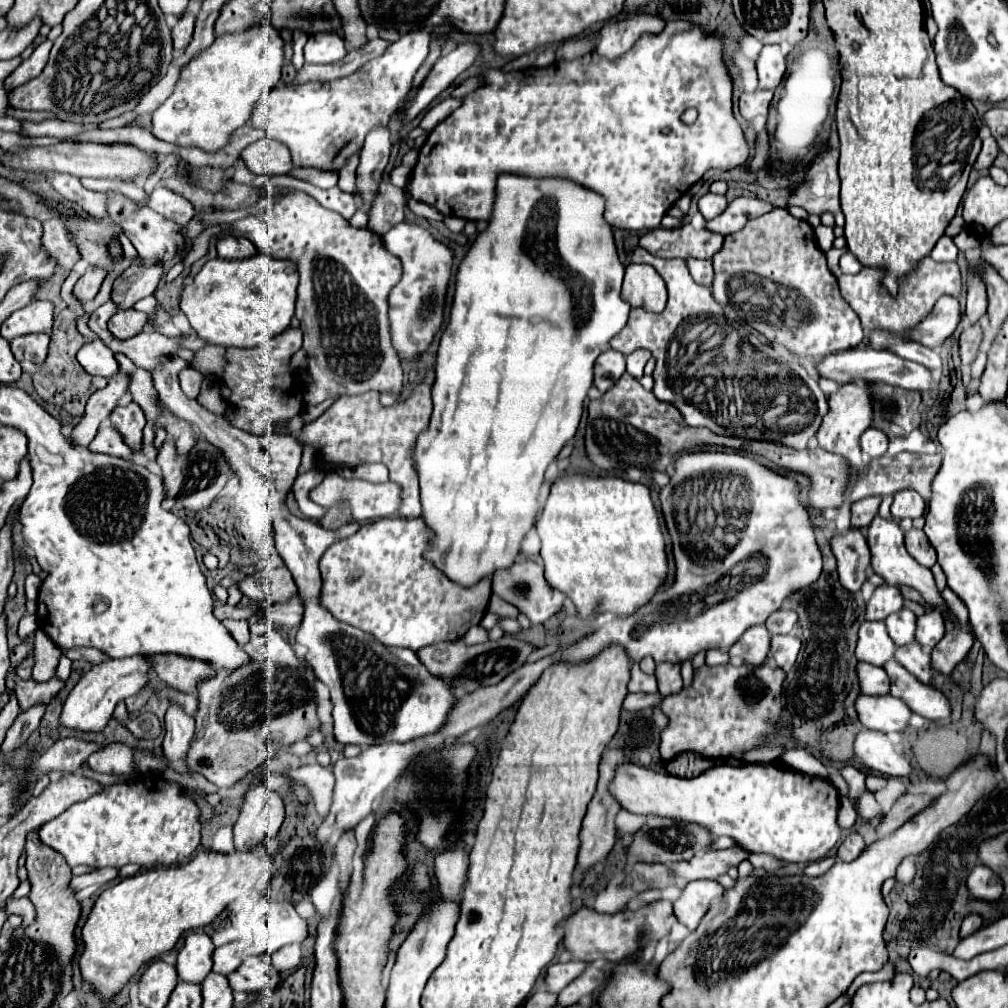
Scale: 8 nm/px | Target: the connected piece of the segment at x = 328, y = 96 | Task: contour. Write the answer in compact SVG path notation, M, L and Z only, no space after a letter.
M413 30L411 34L403 34L397 42L393 42L381 58L375 58L361 66L355 74L321 84L321 82L307 82L301 86L277 86L261 96L257 102L251 122L255 128L263 128L269 138L283 142L293 156L293 164L297 168L317 168L317 170L341 170L351 154L361 150L367 132L373 126L387 126L391 114L399 108L405 100L407 92L411 90L411 82L419 66L429 54L431 30Z

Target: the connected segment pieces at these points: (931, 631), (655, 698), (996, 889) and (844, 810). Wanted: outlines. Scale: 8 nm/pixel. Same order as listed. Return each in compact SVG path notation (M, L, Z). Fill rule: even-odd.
M927 610L923 616L917 618L915 640L923 648L931 650L943 636L945 636L945 620L937 610Z
M627 694L625 702L623 702L623 708L625 710L643 710L643 708L653 708L653 706L659 706L663 702L663 696L661 694Z
M977 866L975 870L969 872L967 888L979 900L991 902L1003 896L1003 882L999 882L999 876L987 866Z
M841 796L841 800L839 800L839 818L837 818L839 826L849 830L849 828L855 826L855 820L857 820L857 812L855 812L853 804L847 800L847 796Z

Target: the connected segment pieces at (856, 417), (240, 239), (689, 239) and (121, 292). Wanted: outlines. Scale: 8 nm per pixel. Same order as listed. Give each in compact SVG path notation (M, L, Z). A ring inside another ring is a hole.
M847 382L839 384L837 392L829 396L829 412L823 416L821 428L817 432L817 442L821 448L841 454L849 460L853 474L863 472L863 454L859 450L861 434L871 426L871 388L873 382Z
M237 234L217 242L217 256L219 258L209 260L181 292L179 306L187 314L191 328L209 344L225 348L253 348L279 336L295 314L299 284L295 262L260 254L251 240Z
M681 224L679 228L665 230L665 228L655 228L647 234L641 236L639 244L651 252L653 256L659 258L713 258L715 252L721 250L723 246L723 236L709 232L707 228L695 230L691 224Z
M131 264L119 278L113 282L111 298L119 304L119 308L131 308L139 298L151 296L157 290L161 276L165 274L161 264L155 266L135 266Z

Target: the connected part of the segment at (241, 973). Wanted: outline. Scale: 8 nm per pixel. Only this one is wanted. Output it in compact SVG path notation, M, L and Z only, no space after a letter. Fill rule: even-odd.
M269 954L245 958L243 964L227 978L233 990L243 992L259 992L265 988L273 990L279 984L279 972L275 970Z

